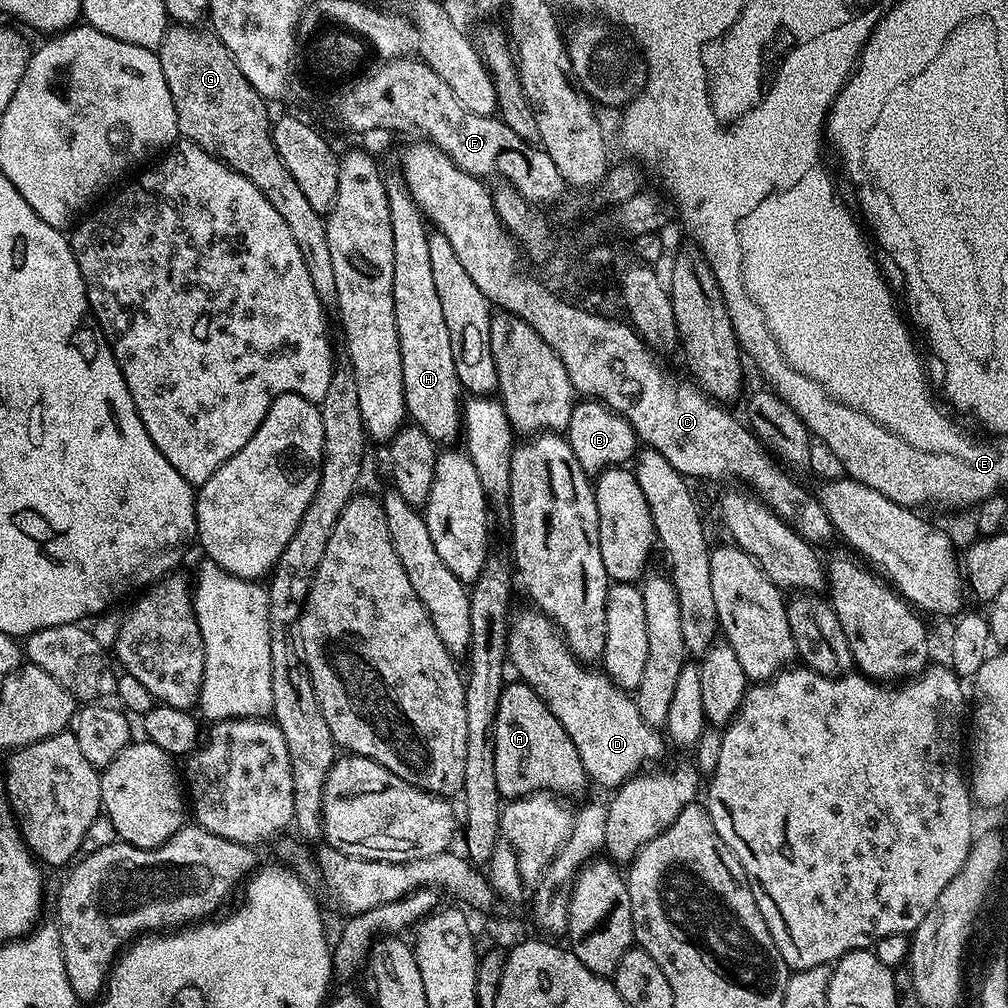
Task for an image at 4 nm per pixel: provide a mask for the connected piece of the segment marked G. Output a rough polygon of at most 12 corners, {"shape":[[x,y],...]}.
{"shape":[[176,24],[158,55],[180,136],[282,214],[325,309],[326,220],[272,141],[263,96],[216,33]]}

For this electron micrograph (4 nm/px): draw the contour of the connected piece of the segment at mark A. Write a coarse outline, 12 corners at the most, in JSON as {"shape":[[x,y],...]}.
{"shape":[[505,683],[492,727],[501,797],[589,787],[529,684]]}

